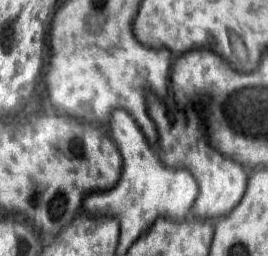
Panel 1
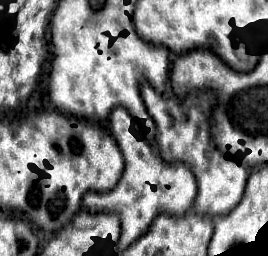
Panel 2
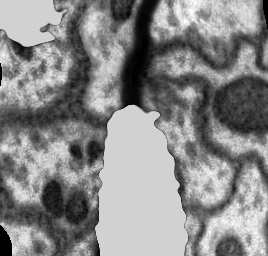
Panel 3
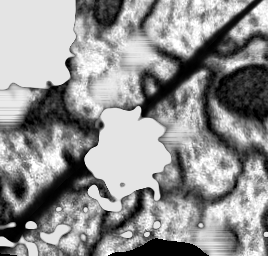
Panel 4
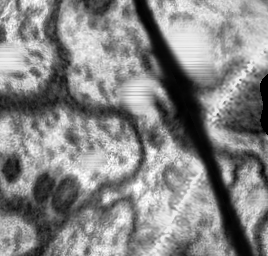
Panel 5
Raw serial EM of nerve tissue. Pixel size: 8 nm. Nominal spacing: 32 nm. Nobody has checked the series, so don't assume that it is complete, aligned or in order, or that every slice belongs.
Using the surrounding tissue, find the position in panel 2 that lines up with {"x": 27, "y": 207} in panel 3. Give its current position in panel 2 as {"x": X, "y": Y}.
{"x": 10, "y": 202}

